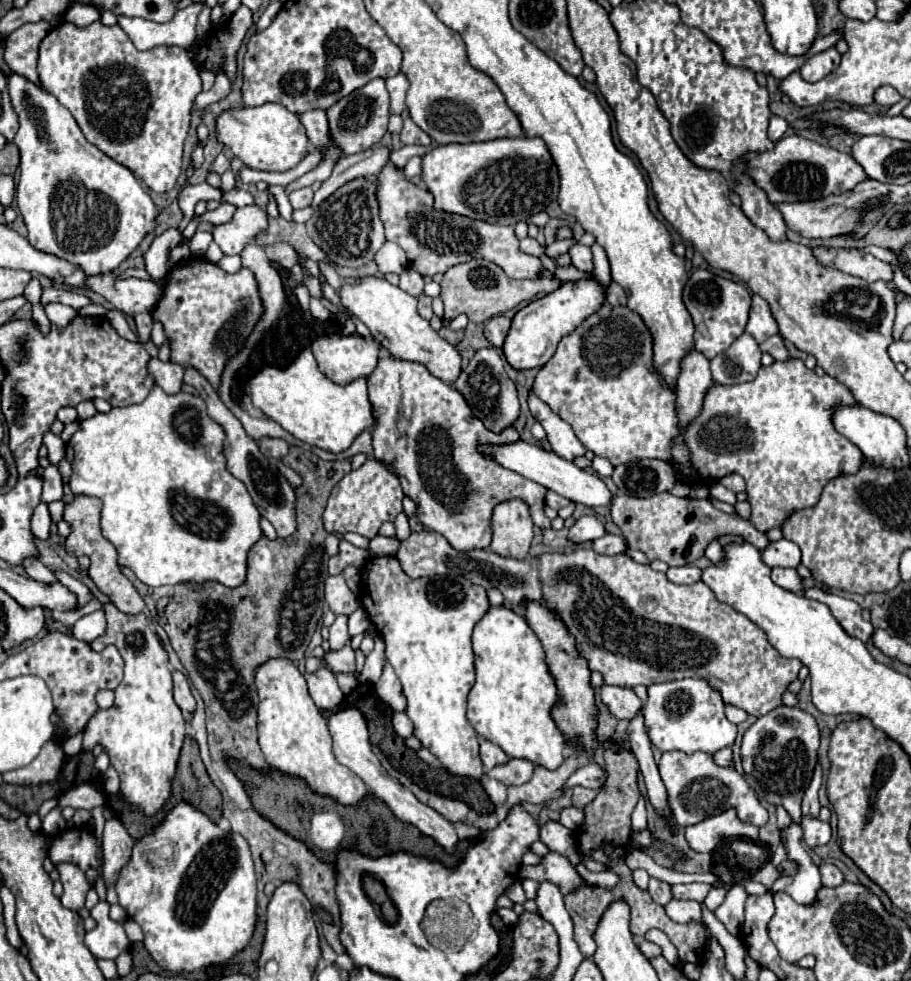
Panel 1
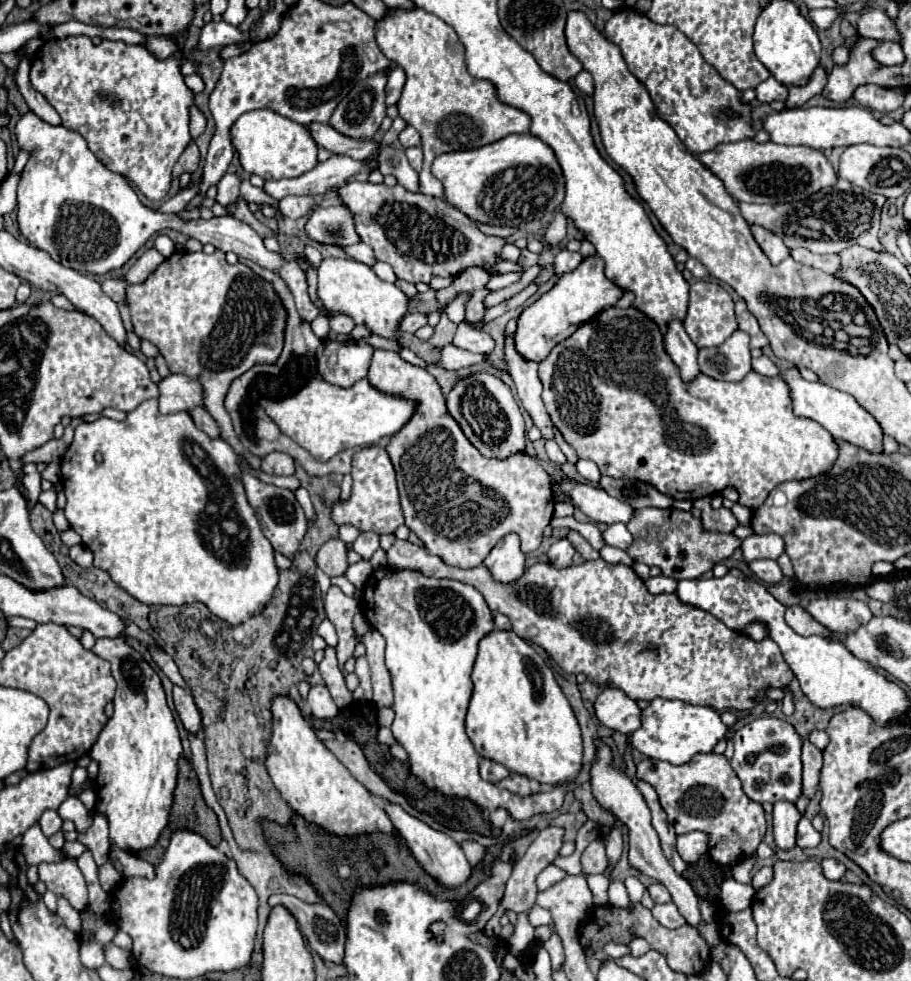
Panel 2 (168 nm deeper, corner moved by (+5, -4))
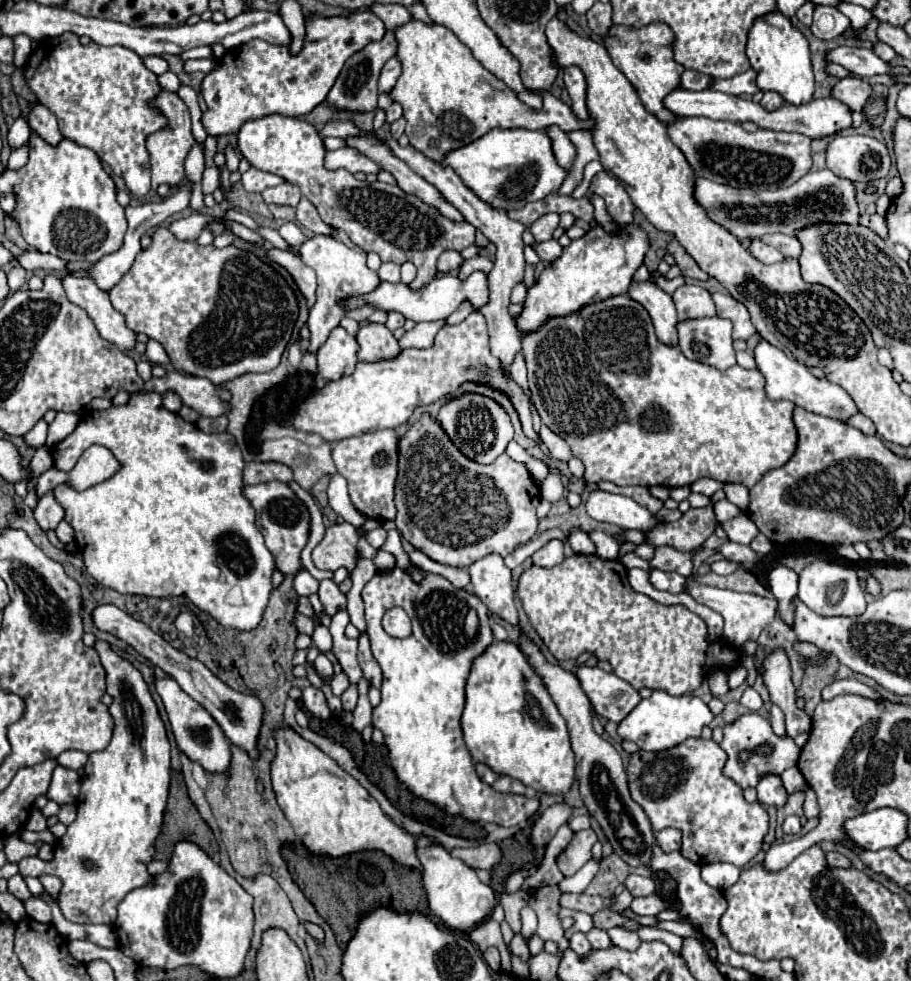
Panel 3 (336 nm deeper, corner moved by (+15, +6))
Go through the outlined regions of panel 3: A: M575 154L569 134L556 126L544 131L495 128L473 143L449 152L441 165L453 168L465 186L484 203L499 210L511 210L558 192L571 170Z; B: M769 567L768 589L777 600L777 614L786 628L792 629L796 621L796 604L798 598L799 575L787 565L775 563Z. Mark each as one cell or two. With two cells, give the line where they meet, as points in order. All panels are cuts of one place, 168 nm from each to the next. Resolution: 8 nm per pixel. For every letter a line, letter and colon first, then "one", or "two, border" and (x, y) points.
A: two, border (546, 130), (545, 132), (550, 139), (556, 160), (567, 170)
B: one

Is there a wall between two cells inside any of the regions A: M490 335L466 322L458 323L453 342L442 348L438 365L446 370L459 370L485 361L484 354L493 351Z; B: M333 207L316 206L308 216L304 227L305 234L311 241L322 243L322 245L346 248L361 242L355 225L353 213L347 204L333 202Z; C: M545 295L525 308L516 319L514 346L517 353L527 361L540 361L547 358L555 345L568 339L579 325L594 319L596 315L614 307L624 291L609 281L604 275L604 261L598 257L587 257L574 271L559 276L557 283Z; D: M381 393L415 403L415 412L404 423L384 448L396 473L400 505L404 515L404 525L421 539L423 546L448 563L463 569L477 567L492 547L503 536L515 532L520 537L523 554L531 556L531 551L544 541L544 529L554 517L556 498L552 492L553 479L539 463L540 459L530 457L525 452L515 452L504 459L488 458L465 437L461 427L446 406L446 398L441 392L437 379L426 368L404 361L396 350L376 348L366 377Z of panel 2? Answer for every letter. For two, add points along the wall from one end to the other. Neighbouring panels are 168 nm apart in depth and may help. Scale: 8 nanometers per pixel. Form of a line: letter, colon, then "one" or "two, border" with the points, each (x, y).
A: two, border (451, 343), (473, 353), (480, 352), (483, 354)
B: one
C: one
D: one

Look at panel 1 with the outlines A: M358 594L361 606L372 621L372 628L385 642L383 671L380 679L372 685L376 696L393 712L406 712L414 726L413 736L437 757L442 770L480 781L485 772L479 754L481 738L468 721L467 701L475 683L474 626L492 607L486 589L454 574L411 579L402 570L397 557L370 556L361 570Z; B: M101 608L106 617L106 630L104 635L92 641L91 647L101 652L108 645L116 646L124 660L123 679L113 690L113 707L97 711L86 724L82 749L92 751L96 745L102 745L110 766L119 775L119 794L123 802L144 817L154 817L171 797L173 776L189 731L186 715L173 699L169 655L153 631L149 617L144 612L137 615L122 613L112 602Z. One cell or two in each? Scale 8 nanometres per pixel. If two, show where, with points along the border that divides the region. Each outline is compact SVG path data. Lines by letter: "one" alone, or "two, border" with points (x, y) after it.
A: two, border (385, 660), (393, 668), (400, 681), (405, 699), (405, 711)
B: one

